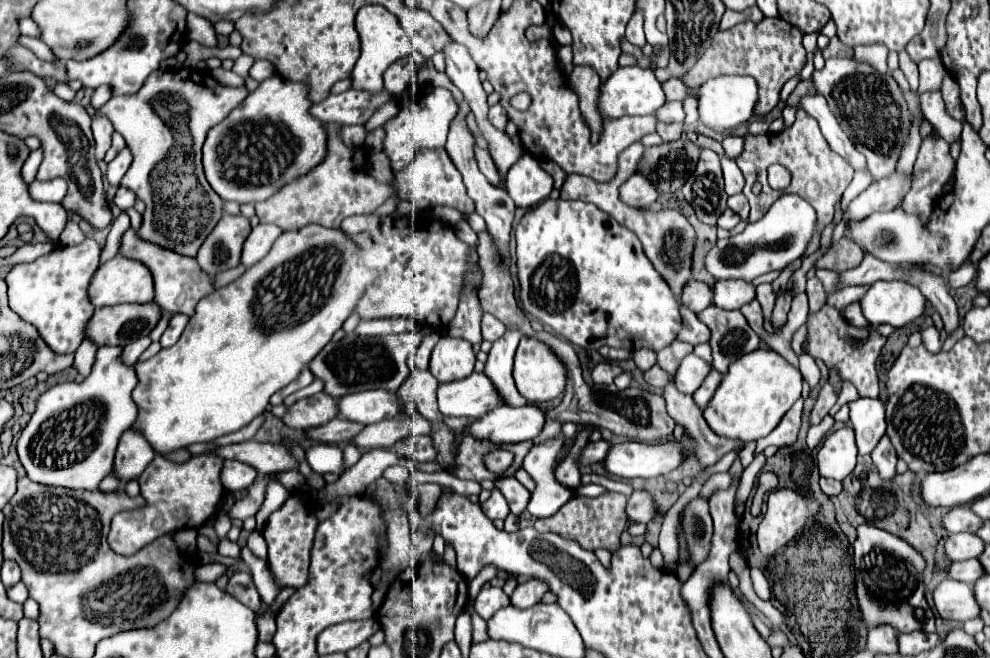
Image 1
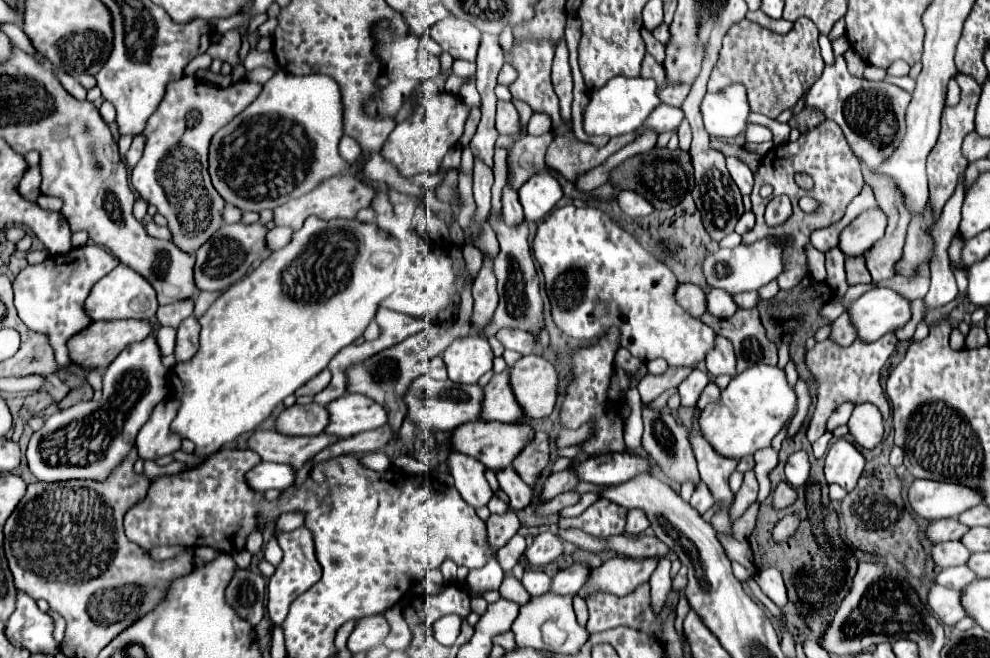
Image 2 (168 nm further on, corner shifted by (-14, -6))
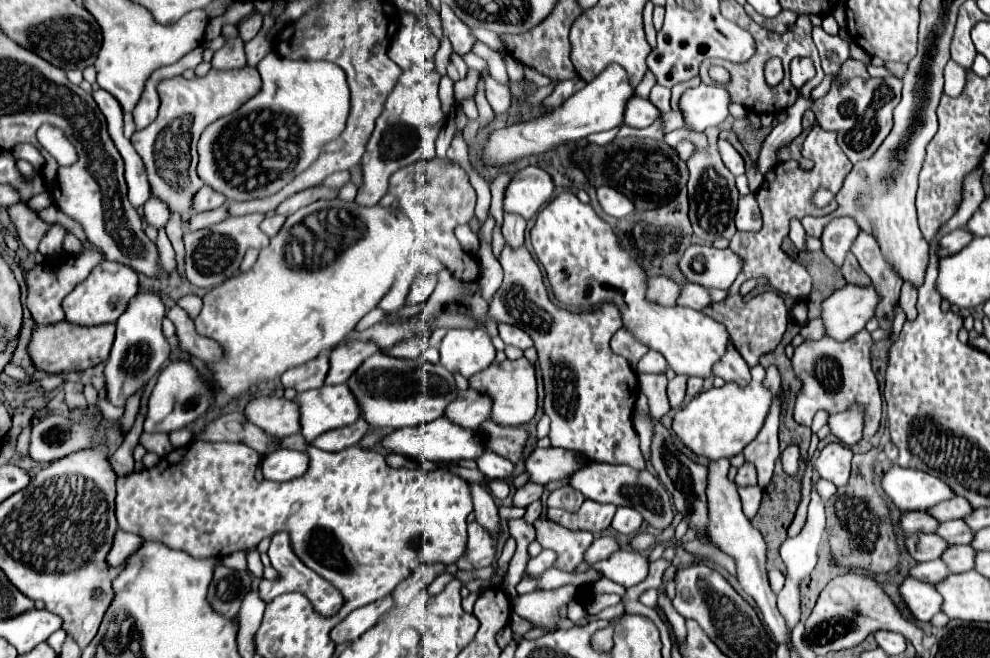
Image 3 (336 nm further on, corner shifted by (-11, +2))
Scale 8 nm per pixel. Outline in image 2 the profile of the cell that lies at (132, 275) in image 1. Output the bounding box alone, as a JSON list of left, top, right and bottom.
[83,265,159,321]

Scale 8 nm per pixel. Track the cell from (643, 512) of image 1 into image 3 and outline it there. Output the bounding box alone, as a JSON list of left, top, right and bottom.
[612,507,642,535]

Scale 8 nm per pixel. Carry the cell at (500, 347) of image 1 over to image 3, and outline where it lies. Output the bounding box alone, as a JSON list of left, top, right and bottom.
[446,389,492,429]

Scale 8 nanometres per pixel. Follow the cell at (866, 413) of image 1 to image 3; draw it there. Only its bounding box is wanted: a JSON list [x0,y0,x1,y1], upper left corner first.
[830,405,864,445]

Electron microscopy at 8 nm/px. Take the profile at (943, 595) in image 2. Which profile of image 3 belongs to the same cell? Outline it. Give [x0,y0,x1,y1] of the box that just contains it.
[900,577,942,621]

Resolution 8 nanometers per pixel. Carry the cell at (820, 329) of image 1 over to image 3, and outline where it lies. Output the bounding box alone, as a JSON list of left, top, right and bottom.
[792,329,882,439]

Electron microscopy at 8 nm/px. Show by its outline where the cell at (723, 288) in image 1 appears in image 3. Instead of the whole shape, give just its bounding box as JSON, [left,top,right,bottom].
[678,283,712,311]

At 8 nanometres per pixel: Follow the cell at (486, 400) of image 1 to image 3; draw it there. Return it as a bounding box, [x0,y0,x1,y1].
[348,351,458,429]

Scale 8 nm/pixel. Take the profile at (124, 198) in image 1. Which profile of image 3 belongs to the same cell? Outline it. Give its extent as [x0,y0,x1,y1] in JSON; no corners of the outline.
[144,197,170,229]

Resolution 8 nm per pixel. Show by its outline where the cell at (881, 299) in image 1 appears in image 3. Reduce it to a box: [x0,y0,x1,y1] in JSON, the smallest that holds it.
[822,285,880,341]

